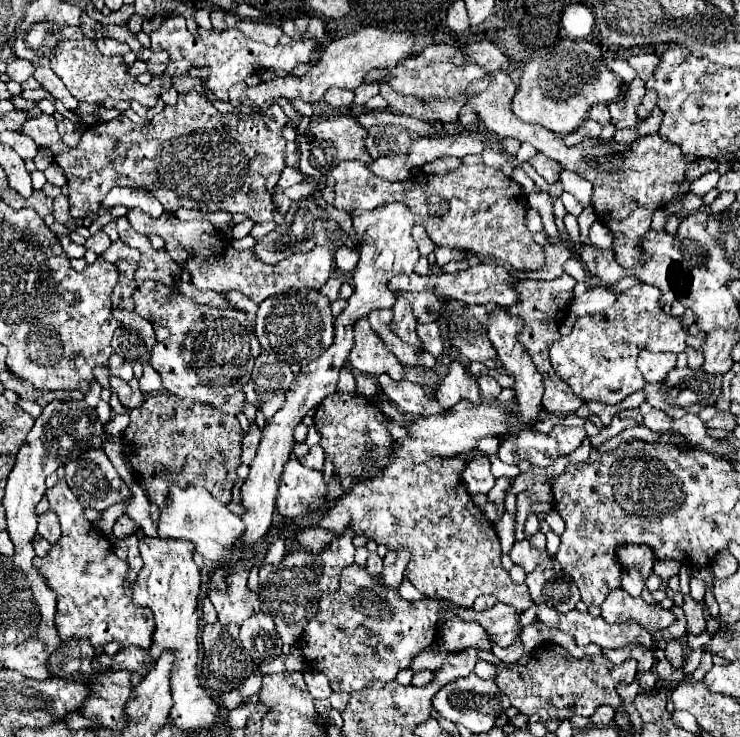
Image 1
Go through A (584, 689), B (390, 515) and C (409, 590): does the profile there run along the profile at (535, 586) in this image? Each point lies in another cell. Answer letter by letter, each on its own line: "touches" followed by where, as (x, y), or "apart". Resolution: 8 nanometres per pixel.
A: apart
B: touches (529, 593)
C: apart

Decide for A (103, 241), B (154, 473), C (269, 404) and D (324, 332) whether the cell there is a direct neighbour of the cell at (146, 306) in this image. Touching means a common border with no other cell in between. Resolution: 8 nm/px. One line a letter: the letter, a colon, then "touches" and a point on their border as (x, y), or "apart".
A: apart
B: touches (201, 402)
C: touches (250, 376)
D: touches (257, 338)

